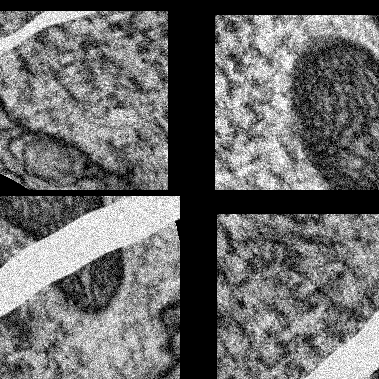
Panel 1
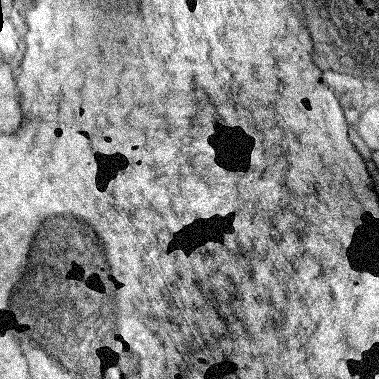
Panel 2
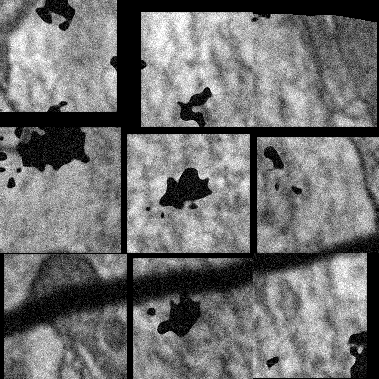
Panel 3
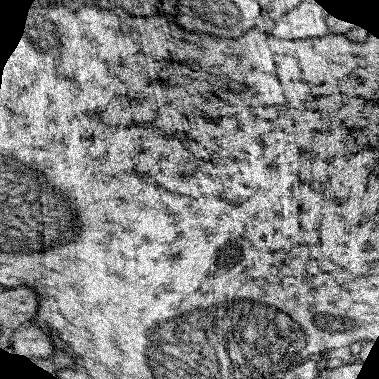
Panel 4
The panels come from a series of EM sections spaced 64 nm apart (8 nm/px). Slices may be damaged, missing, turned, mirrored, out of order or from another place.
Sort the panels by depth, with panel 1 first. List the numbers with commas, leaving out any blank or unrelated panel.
1, 4, 3, 2

